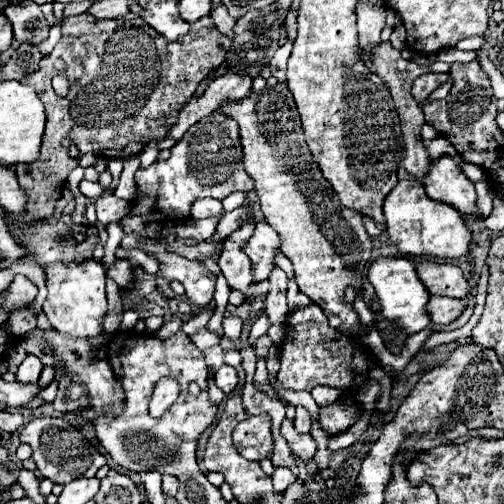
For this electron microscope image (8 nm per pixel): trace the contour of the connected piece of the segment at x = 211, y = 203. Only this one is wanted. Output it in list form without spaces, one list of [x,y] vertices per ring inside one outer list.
[[[199,198],[199,200],[195,200],[195,204],[191,206],[191,216],[193,216],[195,220],[209,218],[209,216],[215,216],[215,214],[223,214],[223,206],[221,206],[219,200]]]

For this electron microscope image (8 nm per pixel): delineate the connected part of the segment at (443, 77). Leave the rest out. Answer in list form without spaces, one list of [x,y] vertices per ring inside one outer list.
[[[423,74],[423,76],[419,76],[413,84],[413,98],[417,102],[423,102],[437,86],[445,84],[447,80],[449,80],[447,74]]]

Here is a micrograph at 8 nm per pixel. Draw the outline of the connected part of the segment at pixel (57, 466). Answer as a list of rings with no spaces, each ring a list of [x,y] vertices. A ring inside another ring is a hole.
[[[35,418],[19,430],[19,442],[33,448],[33,460],[43,478],[57,484],[67,484],[75,478],[91,478],[105,464],[105,456],[71,424],[61,418]]]

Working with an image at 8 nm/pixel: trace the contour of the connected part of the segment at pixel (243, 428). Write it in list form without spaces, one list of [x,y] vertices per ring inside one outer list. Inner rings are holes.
[[[267,414],[249,416],[233,430],[233,442],[247,460],[263,460],[271,456],[271,418]]]

